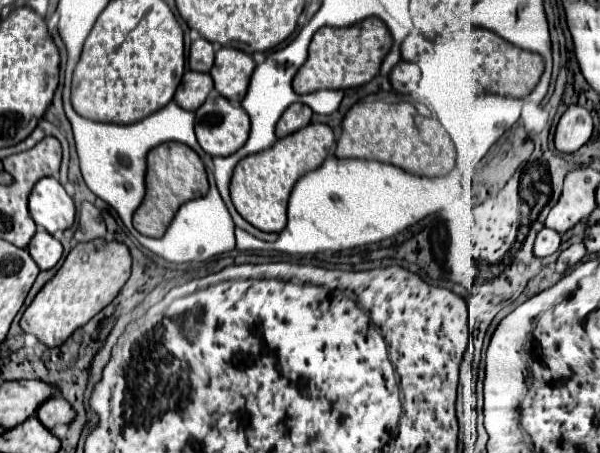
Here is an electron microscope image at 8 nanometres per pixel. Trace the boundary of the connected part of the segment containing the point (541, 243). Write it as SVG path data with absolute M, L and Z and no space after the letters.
M543 228L543 230L537 234L533 252L535 252L537 258L545 258L545 256L551 256L553 252L557 252L559 246L561 246L561 236L559 236L555 230Z

